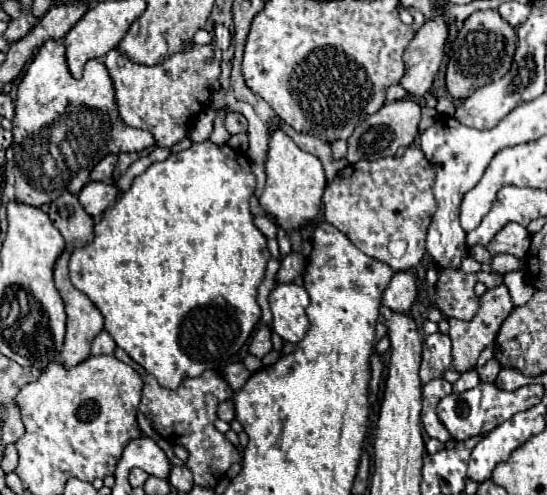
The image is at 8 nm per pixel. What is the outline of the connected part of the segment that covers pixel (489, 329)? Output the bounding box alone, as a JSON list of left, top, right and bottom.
[449,284,513,374]

